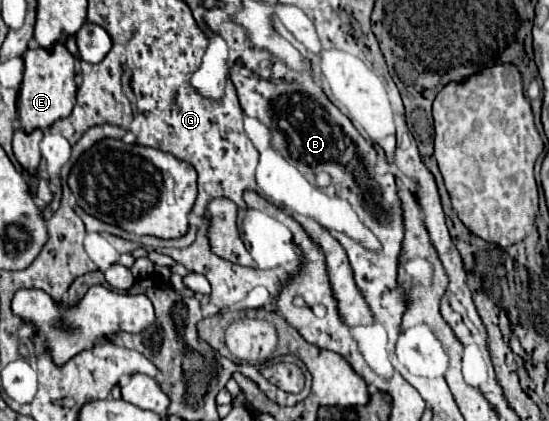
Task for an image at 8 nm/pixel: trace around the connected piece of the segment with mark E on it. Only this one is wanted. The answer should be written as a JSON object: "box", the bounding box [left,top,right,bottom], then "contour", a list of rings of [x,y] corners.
{"box":[20,44,76,134],"contour":[[[56,44],[54,52],[42,48],[28,50],[24,54],[24,80],[20,86],[20,128],[30,134],[34,130],[46,130],[56,120],[70,116],[76,104],[76,74],[74,58],[64,44]]]}

